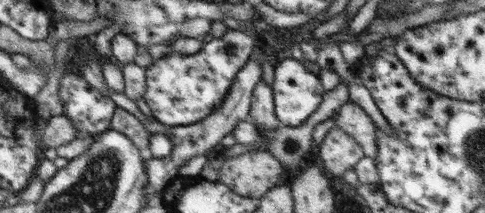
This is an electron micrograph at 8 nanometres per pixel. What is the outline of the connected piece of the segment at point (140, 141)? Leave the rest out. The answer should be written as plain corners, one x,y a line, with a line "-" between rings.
121,107
114,109
114,115
110,121
109,129
116,129
120,133
124,133
126,137
130,137
130,141
134,141
134,145
140,149
144,159
150,159
150,157
152,157
152,152
150,148
148,148
150,135
152,133
148,133
146,128
144,128
144,124
142,124
140,120
135,119
135,117
125,109

